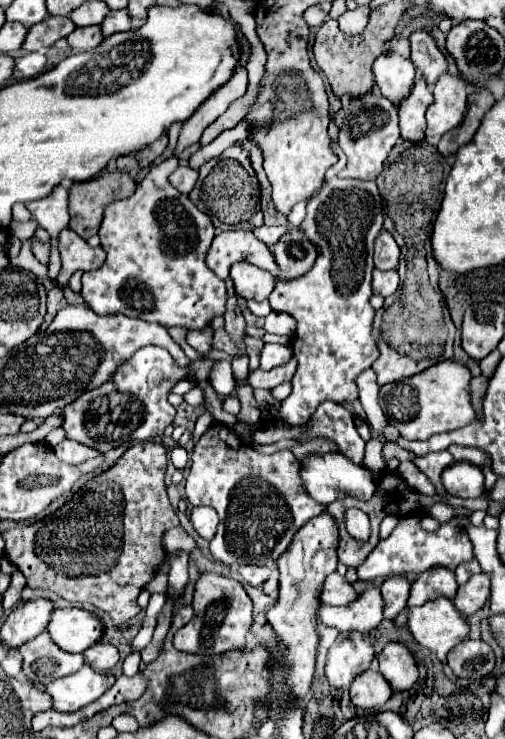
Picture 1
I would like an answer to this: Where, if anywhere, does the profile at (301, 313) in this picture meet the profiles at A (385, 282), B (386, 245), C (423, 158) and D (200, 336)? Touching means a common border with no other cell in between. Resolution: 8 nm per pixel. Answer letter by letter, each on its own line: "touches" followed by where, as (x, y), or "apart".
A: touches (372, 281)
B: touches (374, 249)
C: touches (374, 339)
D: apart

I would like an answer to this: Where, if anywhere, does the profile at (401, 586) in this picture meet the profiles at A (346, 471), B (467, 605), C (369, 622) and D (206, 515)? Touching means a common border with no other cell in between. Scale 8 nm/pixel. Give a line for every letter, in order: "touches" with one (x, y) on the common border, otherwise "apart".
A: apart
B: apart
C: touches (382, 602)
D: apart

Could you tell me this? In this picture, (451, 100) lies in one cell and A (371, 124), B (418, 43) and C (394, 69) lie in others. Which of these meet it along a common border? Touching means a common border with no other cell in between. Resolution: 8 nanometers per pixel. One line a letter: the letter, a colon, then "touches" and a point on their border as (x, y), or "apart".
A: apart
B: touches (437, 79)
C: apart

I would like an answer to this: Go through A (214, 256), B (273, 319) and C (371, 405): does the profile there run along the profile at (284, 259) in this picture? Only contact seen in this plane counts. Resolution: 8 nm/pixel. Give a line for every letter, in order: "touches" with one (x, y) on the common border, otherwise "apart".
A: touches (275, 261)
B: apart
C: apart

